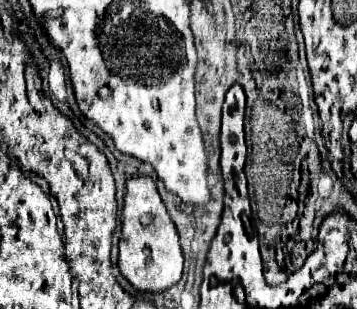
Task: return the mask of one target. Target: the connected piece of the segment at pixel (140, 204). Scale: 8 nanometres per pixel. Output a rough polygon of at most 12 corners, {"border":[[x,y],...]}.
{"border":[[151,178],[127,180],[119,270],[139,292],[181,278],[179,236]]}

